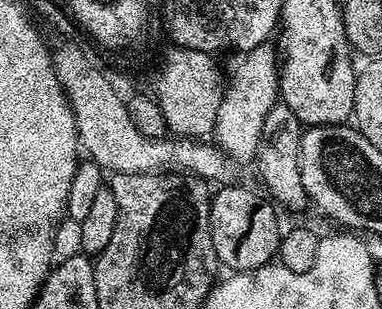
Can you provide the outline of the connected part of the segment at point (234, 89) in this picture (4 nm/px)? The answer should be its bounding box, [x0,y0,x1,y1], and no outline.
[212,43,281,163]

